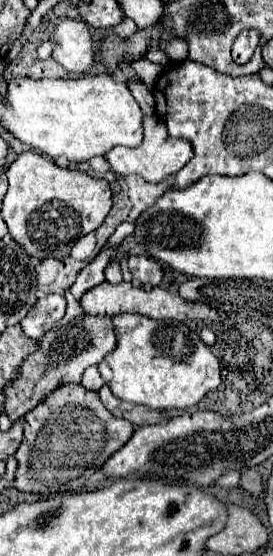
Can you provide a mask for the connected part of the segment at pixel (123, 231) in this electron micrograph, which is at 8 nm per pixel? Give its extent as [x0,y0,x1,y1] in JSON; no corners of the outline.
[102,222,135,250]

